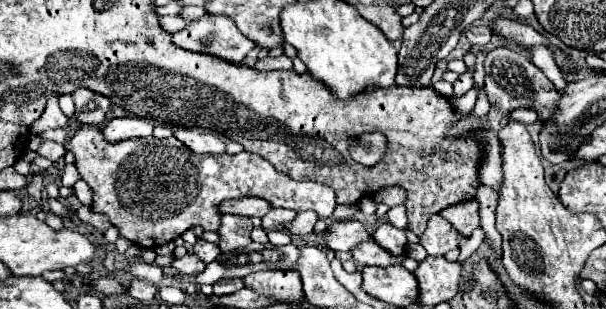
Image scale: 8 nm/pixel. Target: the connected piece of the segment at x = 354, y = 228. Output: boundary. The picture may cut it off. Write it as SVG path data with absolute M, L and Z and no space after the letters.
M338 221L334 225L328 227L328 237L326 237L326 247L332 251L352 251L358 245L366 243L366 241L374 241L374 237L366 231L366 227L356 221Z

